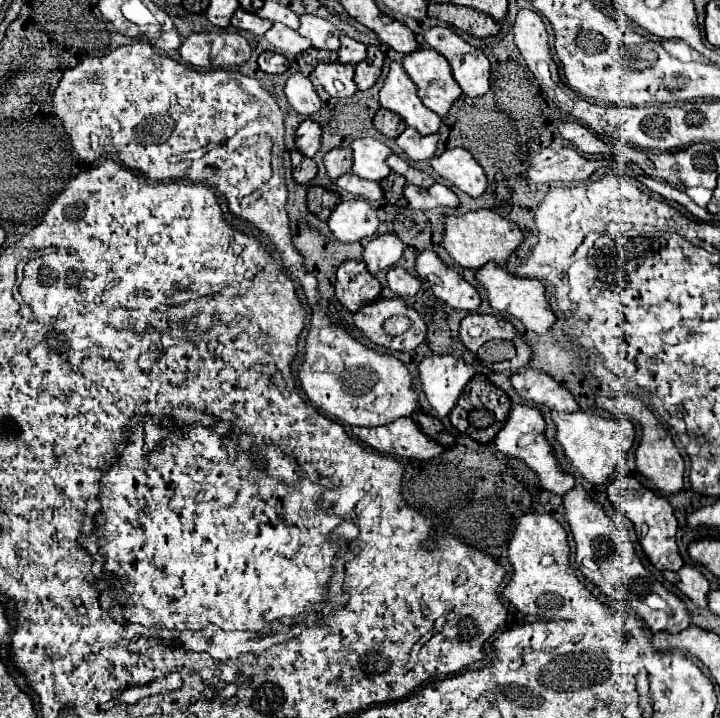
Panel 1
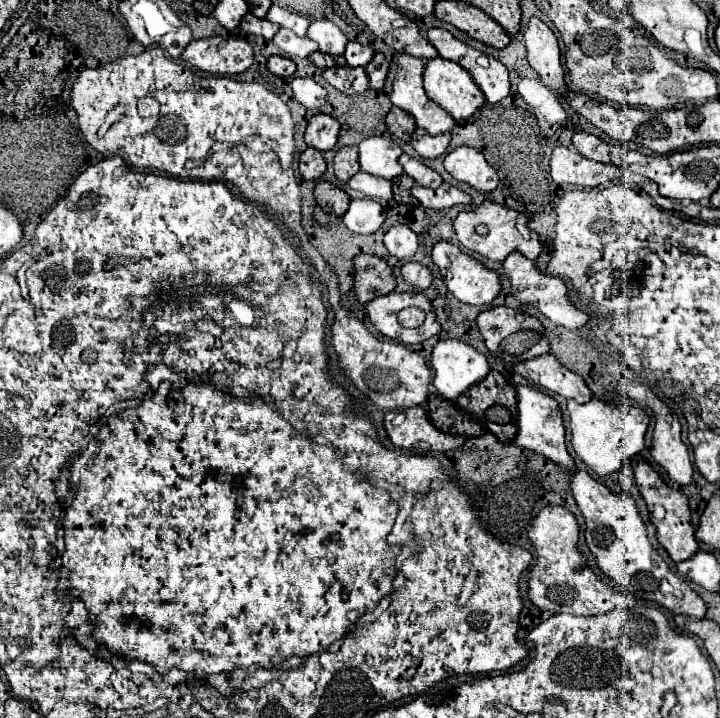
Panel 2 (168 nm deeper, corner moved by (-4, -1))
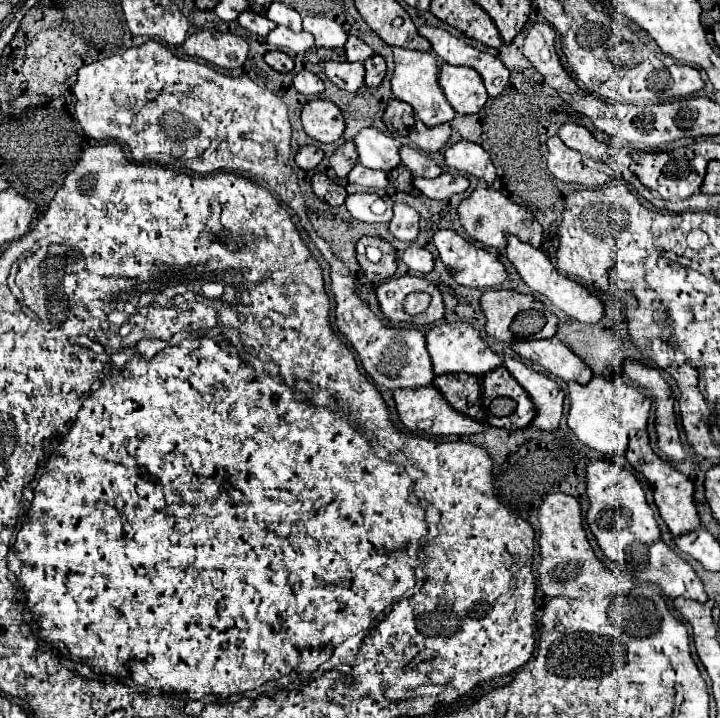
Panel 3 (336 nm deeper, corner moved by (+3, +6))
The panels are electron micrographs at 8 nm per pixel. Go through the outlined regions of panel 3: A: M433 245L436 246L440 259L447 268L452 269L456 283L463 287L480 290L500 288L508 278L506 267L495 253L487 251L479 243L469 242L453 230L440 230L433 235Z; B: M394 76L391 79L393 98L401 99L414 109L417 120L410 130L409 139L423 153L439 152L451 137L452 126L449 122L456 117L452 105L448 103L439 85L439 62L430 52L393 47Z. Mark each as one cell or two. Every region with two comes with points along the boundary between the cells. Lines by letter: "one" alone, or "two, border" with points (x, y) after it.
A: one
B: two, border (417, 121), (420, 120), (427, 126), (435, 126), (441, 122), (448, 123)

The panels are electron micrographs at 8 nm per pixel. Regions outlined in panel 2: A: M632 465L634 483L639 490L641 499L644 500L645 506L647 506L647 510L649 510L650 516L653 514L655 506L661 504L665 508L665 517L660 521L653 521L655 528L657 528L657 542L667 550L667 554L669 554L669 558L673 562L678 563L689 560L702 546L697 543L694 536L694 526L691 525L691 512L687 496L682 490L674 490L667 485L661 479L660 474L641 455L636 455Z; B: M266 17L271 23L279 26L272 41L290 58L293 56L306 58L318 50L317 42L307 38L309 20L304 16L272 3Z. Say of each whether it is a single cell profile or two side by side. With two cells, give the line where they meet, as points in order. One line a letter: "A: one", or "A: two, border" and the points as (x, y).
A: one
B: two, border (279, 27), (288, 28), (299, 36), (306, 35)

